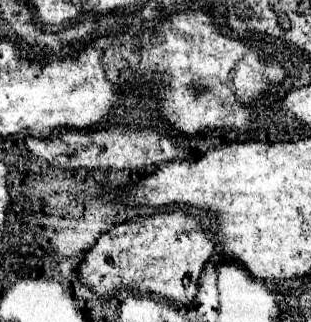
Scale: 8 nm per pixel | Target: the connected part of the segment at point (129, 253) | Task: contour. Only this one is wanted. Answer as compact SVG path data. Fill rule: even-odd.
M167 209L161 213L153 213L147 217L135 217L123 223L113 225L107 233L99 237L93 249L87 251L83 263L79 265L79 273L89 287L93 287L101 295L111 295L117 289L131 289L137 293L157 293L169 301L177 303L191 303L197 295L197 279L203 265L215 251L215 243L205 231L195 215L189 215L179 209Z

